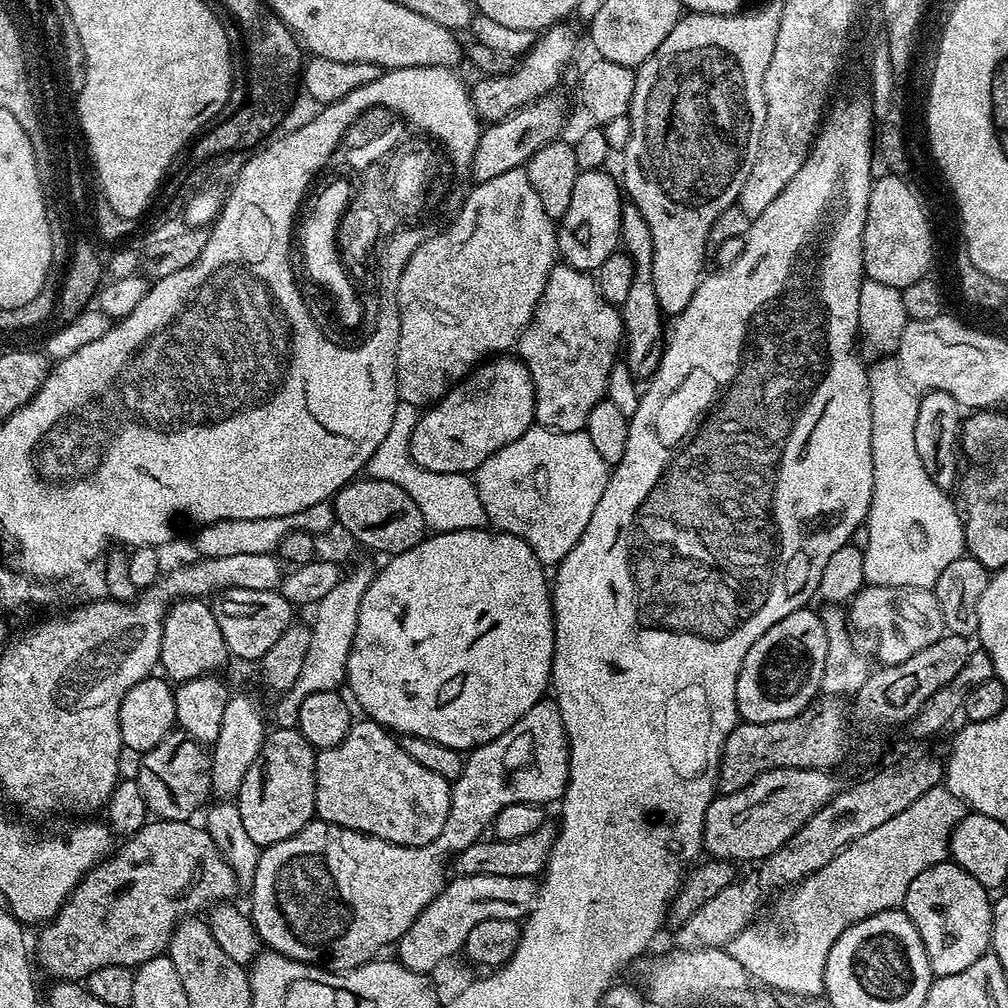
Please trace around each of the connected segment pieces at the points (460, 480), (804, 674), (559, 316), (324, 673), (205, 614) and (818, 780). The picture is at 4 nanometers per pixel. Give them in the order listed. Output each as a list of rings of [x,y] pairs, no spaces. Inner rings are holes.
[[[397,403],[394,410],[394,422],[386,433],[386,438],[382,438],[378,450],[374,450],[374,454],[368,459],[367,475],[374,480],[385,480],[394,482],[394,486],[402,486],[402,490],[410,494],[414,506],[418,506],[425,525],[433,533],[488,528],[488,515],[482,506],[482,498],[478,498],[476,481],[471,475],[463,472],[446,474],[426,470],[412,461],[408,443],[412,437],[412,428],[419,422],[420,417],[421,413],[417,405]]]
[[[811,607],[800,608],[794,614],[786,614],[782,622],[770,626],[742,662],[736,687],[736,710],[739,719],[744,722],[778,722],[794,718],[805,711],[817,699],[820,692],[822,674],[826,670],[826,630],[820,621],[819,611]]]
[[[558,262],[546,278],[546,288],[538,298],[532,320],[522,330],[518,341],[518,358],[532,375],[536,395],[535,423],[552,432],[582,432],[590,410],[605,399],[610,370],[618,362],[616,351],[621,351],[624,340],[624,317],[617,305],[602,298],[600,288],[589,273],[580,272]]]
[[[360,568],[357,572],[341,575],[340,584],[326,594],[326,598],[319,600],[314,606],[316,621],[311,621],[310,646],[303,659],[302,670],[298,680],[288,692],[279,697],[276,704],[275,727],[295,728],[298,722],[298,706],[302,706],[305,698],[310,694],[337,691],[346,680],[346,662],[350,654],[350,646],[354,642],[354,630],[358,630],[358,606],[362,606],[362,594],[370,586],[373,569]]]
[[[200,598],[175,601],[168,609],[162,626],[159,667],[164,668],[163,675],[169,681],[179,682],[205,674],[216,674],[227,660],[230,660],[230,653],[211,607]]]
[[[775,768],[734,794],[717,795],[706,810],[704,852],[717,860],[765,860],[841,791],[842,784],[832,775],[823,768]]]

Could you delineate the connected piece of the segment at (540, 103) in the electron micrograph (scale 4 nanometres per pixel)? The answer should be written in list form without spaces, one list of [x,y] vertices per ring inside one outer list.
[[[556,94],[540,96],[532,104],[522,106],[522,110],[510,114],[498,123],[488,124],[480,132],[478,146],[474,150],[471,179],[476,184],[481,184],[490,178],[498,178],[498,174],[506,174],[506,170],[524,168],[534,153],[561,135],[560,127],[563,124],[564,104]]]

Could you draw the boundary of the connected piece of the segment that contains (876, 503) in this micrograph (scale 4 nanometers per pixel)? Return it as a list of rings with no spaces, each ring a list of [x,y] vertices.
[[[887,358],[875,361],[868,368],[870,386],[870,410],[872,411],[872,457],[874,458],[874,490],[868,507],[866,525],[870,542],[864,550],[864,583],[874,586],[902,586],[903,588],[935,589],[938,577],[950,562],[965,555],[964,520],[956,513],[945,489],[939,488],[926,474],[922,458],[918,458],[918,446],[914,446],[914,422],[918,422],[920,396],[908,383],[899,359]]]

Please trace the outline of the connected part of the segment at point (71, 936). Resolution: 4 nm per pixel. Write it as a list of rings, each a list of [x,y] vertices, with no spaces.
[[[153,819],[151,822],[144,825],[142,830],[138,830],[135,834],[127,837],[123,841],[124,844],[115,849],[111,854],[104,857],[100,863],[96,864],[88,871],[80,880],[80,885],[68,895],[68,901],[65,902],[58,910],[58,914],[54,919],[47,921],[39,929],[40,937],[36,940],[36,948],[34,944],[34,956],[46,971],[52,975],[53,981],[70,980],[80,982],[87,978],[94,970],[99,970],[102,966],[126,966],[127,968],[135,969],[142,962],[146,962],[155,956],[162,956],[167,953],[168,943],[171,941],[172,932],[176,925],[185,917],[195,917],[197,914],[203,913],[205,910],[212,907],[217,902],[224,902],[229,899],[228,896],[235,888],[238,888],[238,881],[234,870],[230,870],[230,866],[226,862],[226,858],[222,858],[222,854],[218,850],[218,846],[214,846],[214,838],[210,838],[207,827],[196,825],[196,822],[186,820],[161,820]]]

